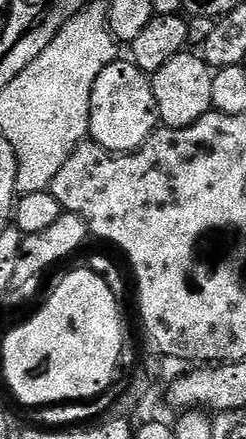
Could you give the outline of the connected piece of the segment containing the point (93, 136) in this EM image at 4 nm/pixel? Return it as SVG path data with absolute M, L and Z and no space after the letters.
M118 57L107 65L92 85L89 138L111 153L137 151L159 130L156 93L152 93L151 76L141 71L129 58Z

